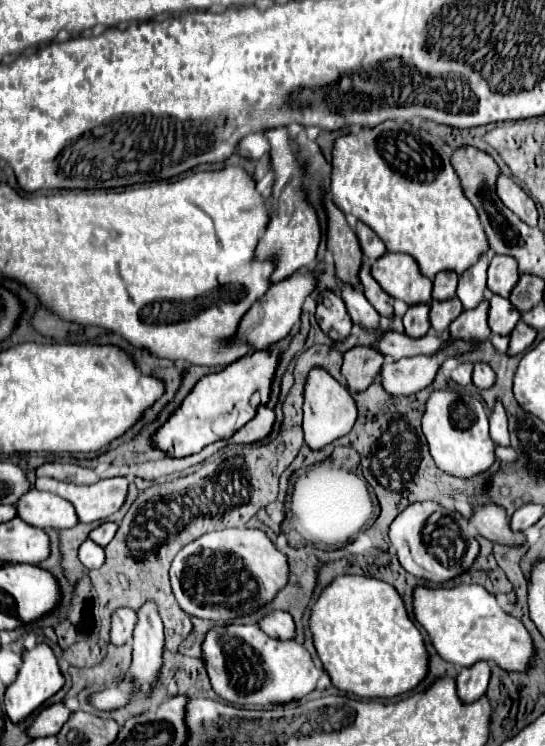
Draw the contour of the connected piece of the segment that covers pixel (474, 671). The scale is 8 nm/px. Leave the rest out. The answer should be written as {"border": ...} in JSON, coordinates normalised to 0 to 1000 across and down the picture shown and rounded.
{"border":[[[872,887],[868,893],[861,895],[850,895],[842,903],[839,903],[839,928],[842,928],[842,936],[850,941],[872,941],[879,938],[890,925],[894,925],[894,917],[897,917],[897,890],[894,887]]]}

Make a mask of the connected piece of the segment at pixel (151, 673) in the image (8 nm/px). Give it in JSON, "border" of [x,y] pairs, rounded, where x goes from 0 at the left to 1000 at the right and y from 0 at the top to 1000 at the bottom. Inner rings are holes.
{"border":[[[266,807],[251,818],[251,836],[244,845],[244,887],[237,906],[273,928],[292,906],[299,890],[299,834],[284,807]]]}

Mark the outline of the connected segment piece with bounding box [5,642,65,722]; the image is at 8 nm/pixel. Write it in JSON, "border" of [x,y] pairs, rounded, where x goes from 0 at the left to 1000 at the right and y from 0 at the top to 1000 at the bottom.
{"border":[[[75,861],[61,871],[42,871],[39,882],[42,882],[42,887],[39,887],[39,895],[31,901],[31,909],[9,922],[9,954],[28,968],[39,968],[42,962],[50,962],[64,952],[72,952],[75,944],[86,936],[94,936],[105,925],[112,925],[116,914],[119,914],[112,901],[108,901],[105,882],[86,863]]]}

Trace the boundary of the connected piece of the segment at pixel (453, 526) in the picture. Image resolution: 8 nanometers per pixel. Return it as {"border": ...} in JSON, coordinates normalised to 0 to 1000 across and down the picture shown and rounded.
{"border":[[[761,673],[732,686],[714,705],[714,724],[728,740],[732,756],[750,769],[798,783],[820,780],[831,772],[853,767],[879,743],[879,729],[864,718],[857,697],[798,673]]]}

